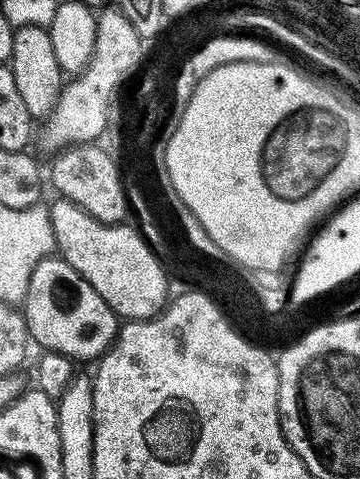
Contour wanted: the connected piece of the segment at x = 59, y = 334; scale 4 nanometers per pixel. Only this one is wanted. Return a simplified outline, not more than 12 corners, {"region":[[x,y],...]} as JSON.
{"region":[[60,256],[32,268],[29,337],[78,364],[101,358],[118,315]]}

